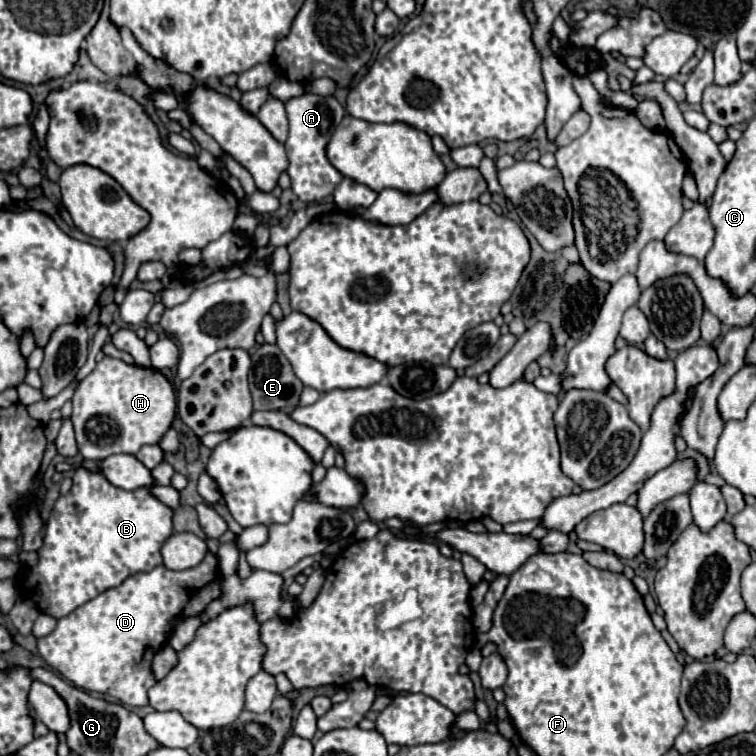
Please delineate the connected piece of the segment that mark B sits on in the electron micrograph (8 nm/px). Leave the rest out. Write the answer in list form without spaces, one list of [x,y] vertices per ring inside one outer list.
[[[86,469],[74,471],[74,485],[66,495],[60,495],[44,531],[44,545],[38,549],[38,563],[28,567],[22,577],[18,577],[22,597],[30,599],[40,613],[60,619],[72,613],[76,607],[94,599],[102,591],[120,585],[134,573],[150,571],[162,565],[160,547],[172,535],[172,509],[150,495],[148,487],[136,491],[124,491],[114,487],[104,479],[104,475],[90,473]]]

